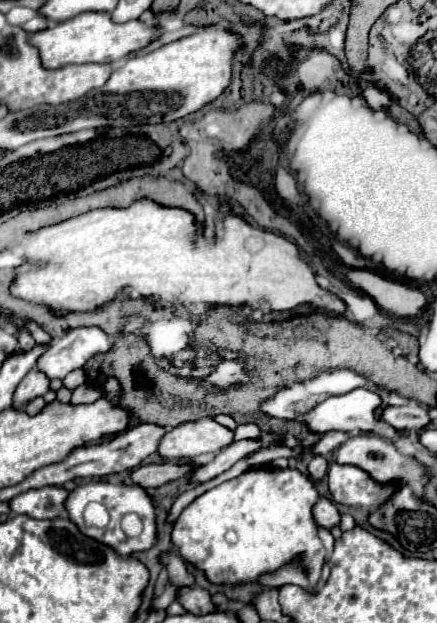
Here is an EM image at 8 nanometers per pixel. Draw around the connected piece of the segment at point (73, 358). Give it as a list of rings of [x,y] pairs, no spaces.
[[[77,328],[57,340],[47,352],[37,358],[35,370],[43,372],[49,380],[65,378],[69,372],[83,368],[89,358],[109,352],[111,342],[99,328]]]

